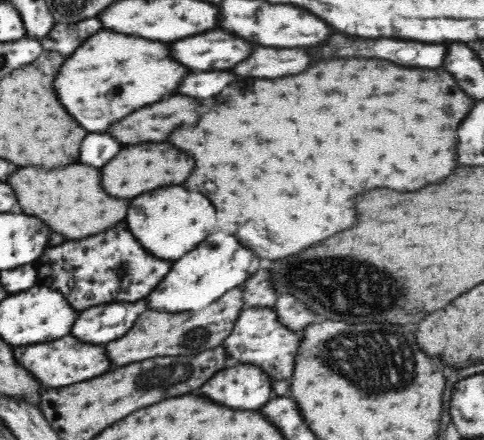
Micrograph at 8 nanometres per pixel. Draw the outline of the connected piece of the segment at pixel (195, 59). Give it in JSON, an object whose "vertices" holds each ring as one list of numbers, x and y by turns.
{"vertices":[[223,29,217,31,207,31,203,35,195,35,183,41,177,41,171,45,173,57,187,65,189,69,201,69,201,71,209,71,209,69,231,69,233,65,237,65,239,61,243,61,245,57,249,57,249,41,237,37,237,35,229,35]]}

